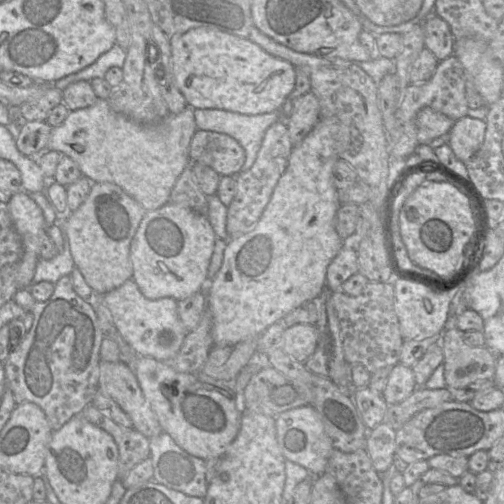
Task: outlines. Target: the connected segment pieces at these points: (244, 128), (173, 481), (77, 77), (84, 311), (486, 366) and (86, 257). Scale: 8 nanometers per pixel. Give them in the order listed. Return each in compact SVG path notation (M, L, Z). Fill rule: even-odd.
M194 109L196 131L224 133L234 138L245 151L245 162L240 172L254 164L266 130L281 119L280 112L245 115L222 109Z
M162 432L149 439L153 481L188 496L204 498L207 493L206 461L181 449Z
M117 43L106 53L102 54L93 64L85 69L70 74L54 84L54 87L63 91L67 86L78 81L91 81L94 78L104 78L106 72L112 67L122 68L127 57L127 50Z
M69 275L63 276L55 283L54 292L48 300L36 301L31 313L32 327L3 362L6 387L13 392L16 405L24 402L37 404L44 411L51 429L57 431L91 404L98 391L100 348L104 335L95 313L95 303L83 300L74 291Z
M456 327L444 330L440 343L447 388L463 388L494 377L497 354L487 346L467 344L463 332Z
M101 182L91 183L85 201L75 211L65 215L64 232L72 258L95 296L102 296L132 279L130 245L146 212L116 184Z

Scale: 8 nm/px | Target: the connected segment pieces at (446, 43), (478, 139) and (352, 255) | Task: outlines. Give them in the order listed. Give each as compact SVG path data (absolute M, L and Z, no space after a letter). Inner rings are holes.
M432 14L424 22L424 47L430 50L439 62L453 55L454 36L449 25L436 14Z
M464 116L453 124L448 134L447 144L460 161L466 162L482 145L485 132L484 120Z
M343 244L327 267L326 290L341 291L343 282L356 273L358 273L357 253L353 244Z

